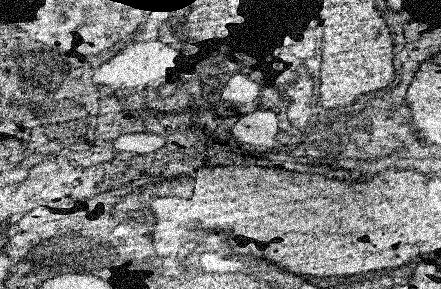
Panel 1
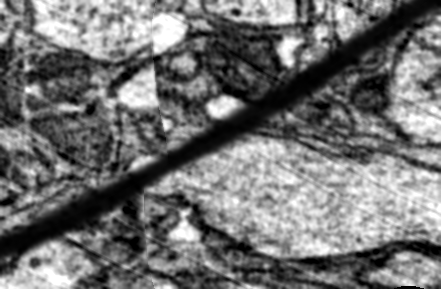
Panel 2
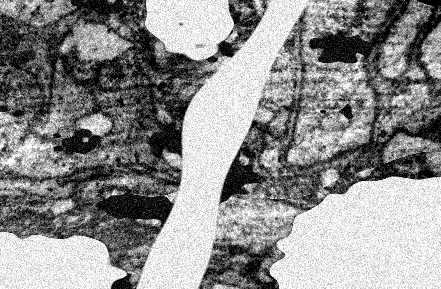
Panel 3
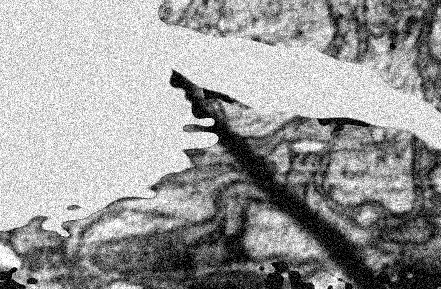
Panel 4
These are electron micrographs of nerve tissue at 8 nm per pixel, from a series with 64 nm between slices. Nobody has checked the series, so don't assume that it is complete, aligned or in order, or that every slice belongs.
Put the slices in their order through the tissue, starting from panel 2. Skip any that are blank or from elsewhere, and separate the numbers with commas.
2, 1, 3, 4

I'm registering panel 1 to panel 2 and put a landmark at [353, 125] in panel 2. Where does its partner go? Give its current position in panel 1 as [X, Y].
[367, 143]

